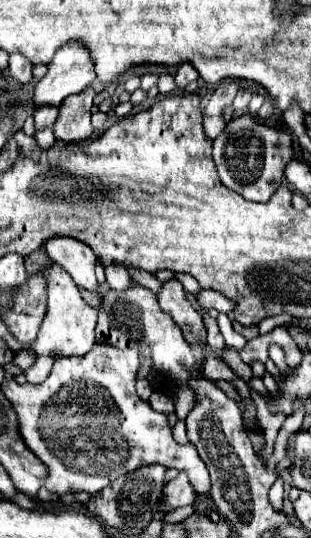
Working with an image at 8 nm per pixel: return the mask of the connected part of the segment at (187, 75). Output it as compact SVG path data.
M179 64L177 66L177 74L175 74L175 82L177 82L177 88L179 90L185 90L185 86L191 82L191 80L197 80L197 70L191 66L191 64Z

